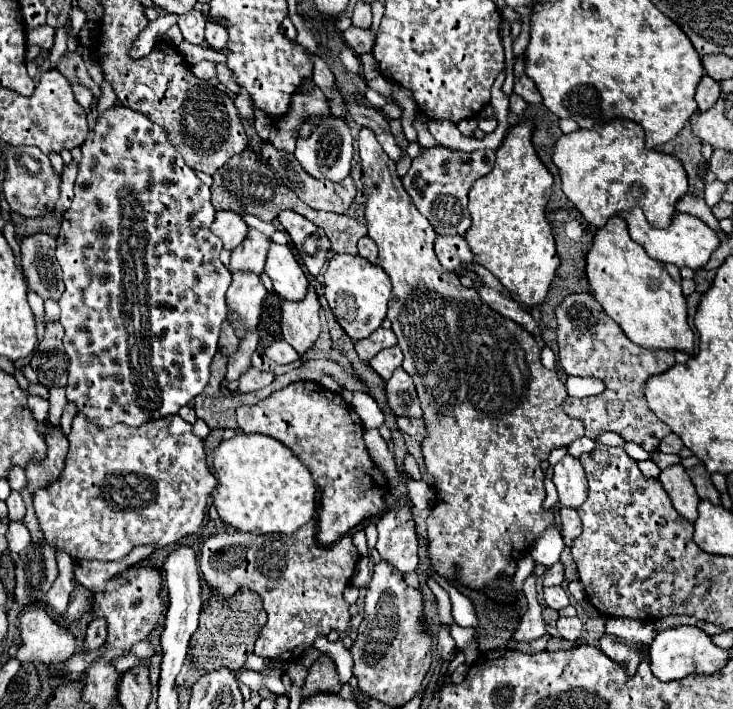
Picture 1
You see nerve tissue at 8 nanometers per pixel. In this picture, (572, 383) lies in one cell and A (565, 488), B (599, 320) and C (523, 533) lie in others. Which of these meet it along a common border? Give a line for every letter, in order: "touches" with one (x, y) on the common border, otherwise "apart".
A: apart
B: touches (588, 377)
C: touches (566, 389)

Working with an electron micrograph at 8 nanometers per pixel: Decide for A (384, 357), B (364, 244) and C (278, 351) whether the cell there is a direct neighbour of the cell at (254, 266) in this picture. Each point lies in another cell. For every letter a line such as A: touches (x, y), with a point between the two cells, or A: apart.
A: apart
B: apart
C: apart

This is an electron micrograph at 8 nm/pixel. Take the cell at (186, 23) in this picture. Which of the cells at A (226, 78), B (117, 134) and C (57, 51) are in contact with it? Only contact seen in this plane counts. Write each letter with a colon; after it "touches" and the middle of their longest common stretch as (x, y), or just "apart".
A: apart
B: apart
C: apart

